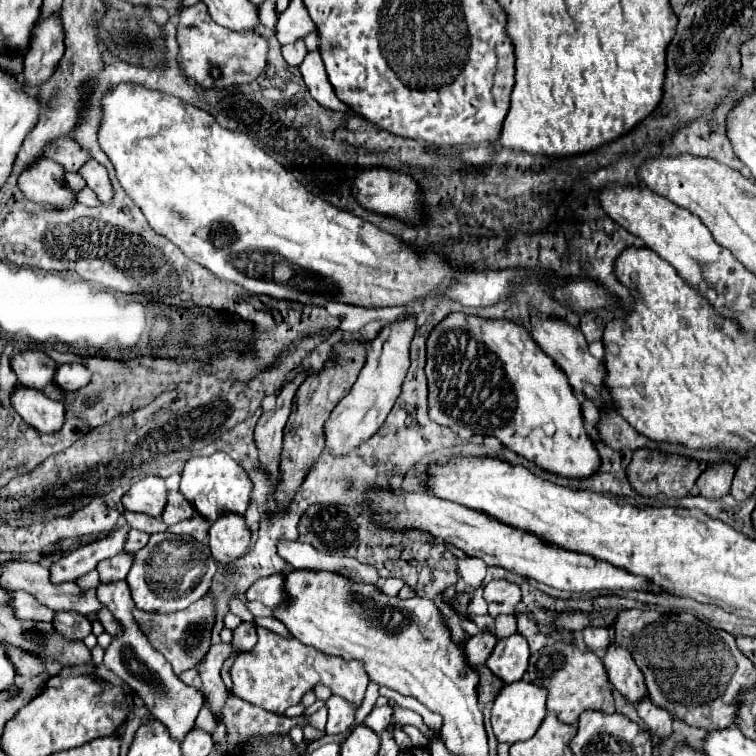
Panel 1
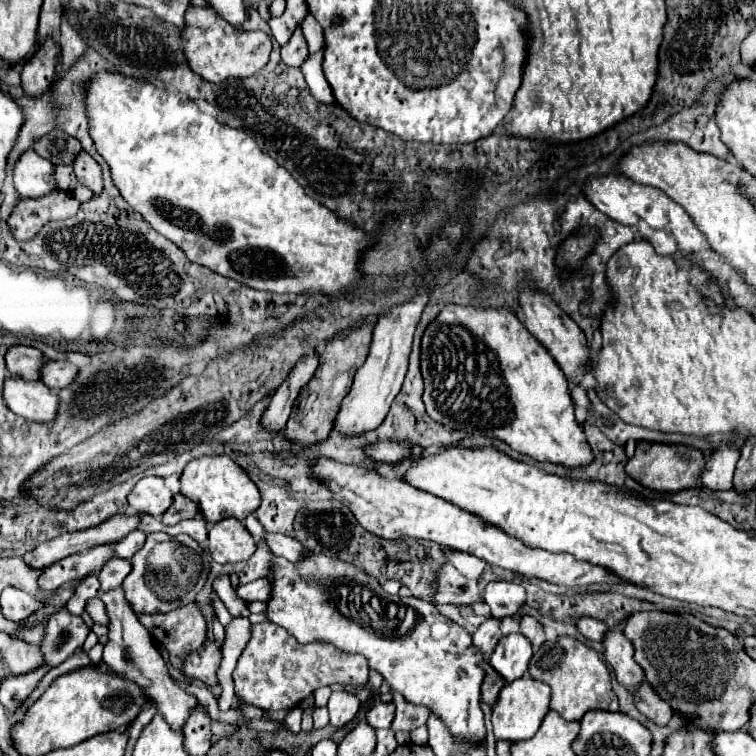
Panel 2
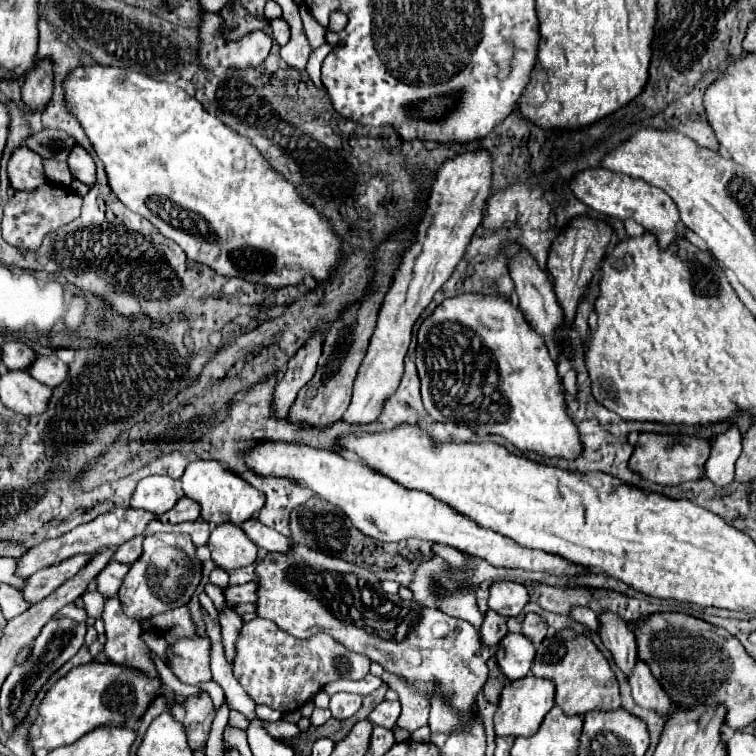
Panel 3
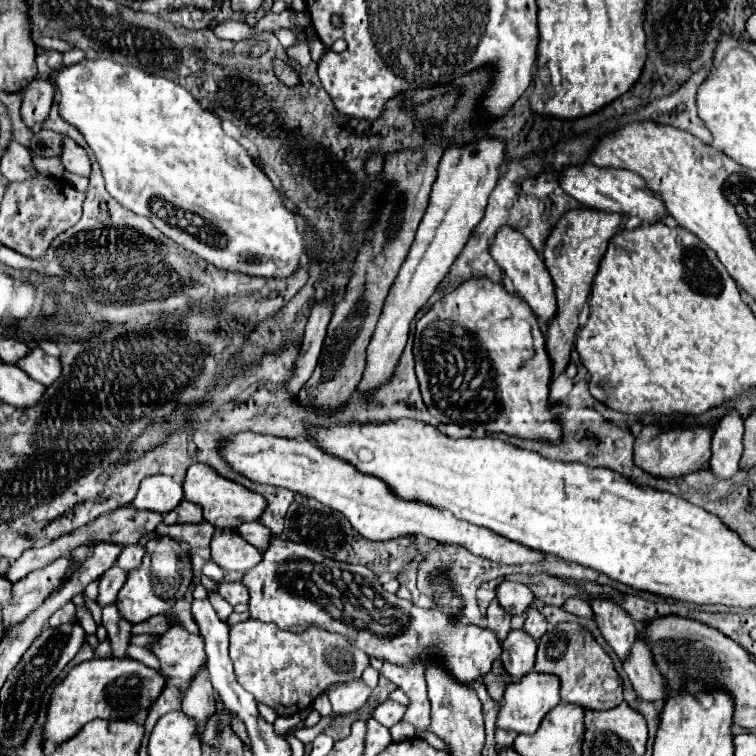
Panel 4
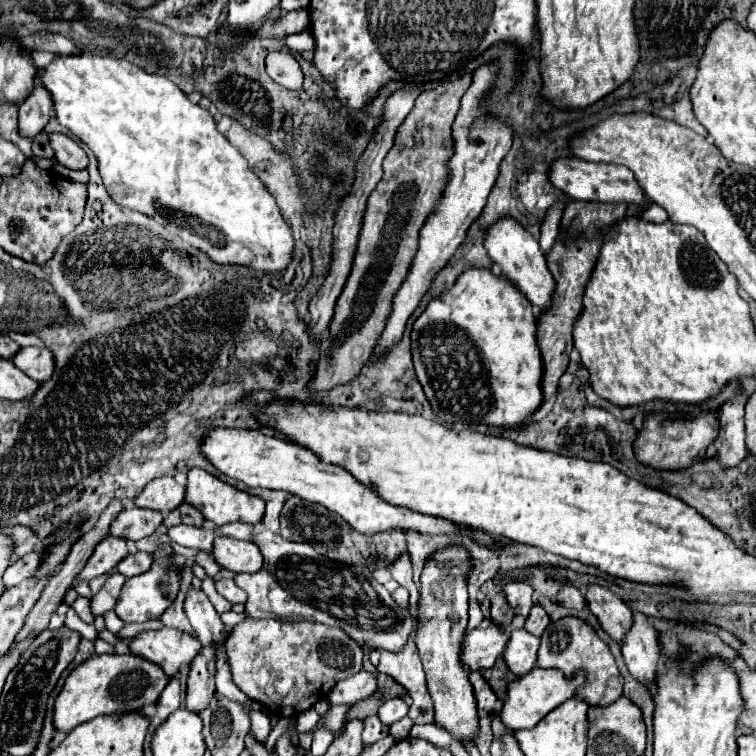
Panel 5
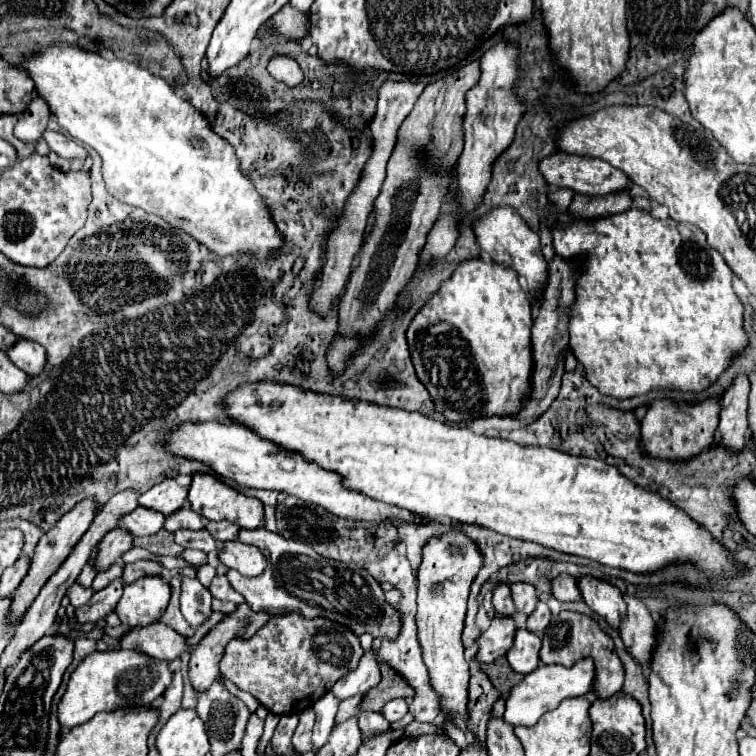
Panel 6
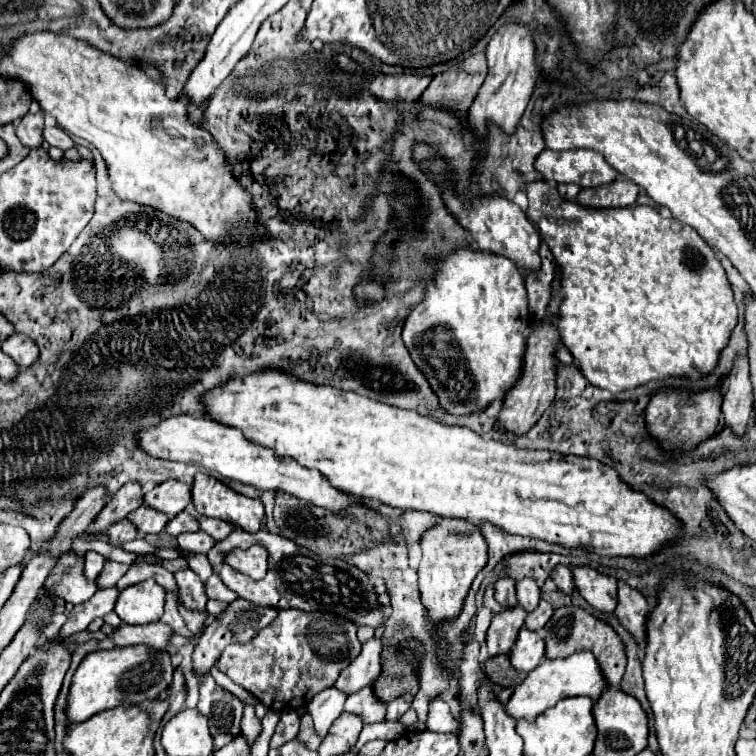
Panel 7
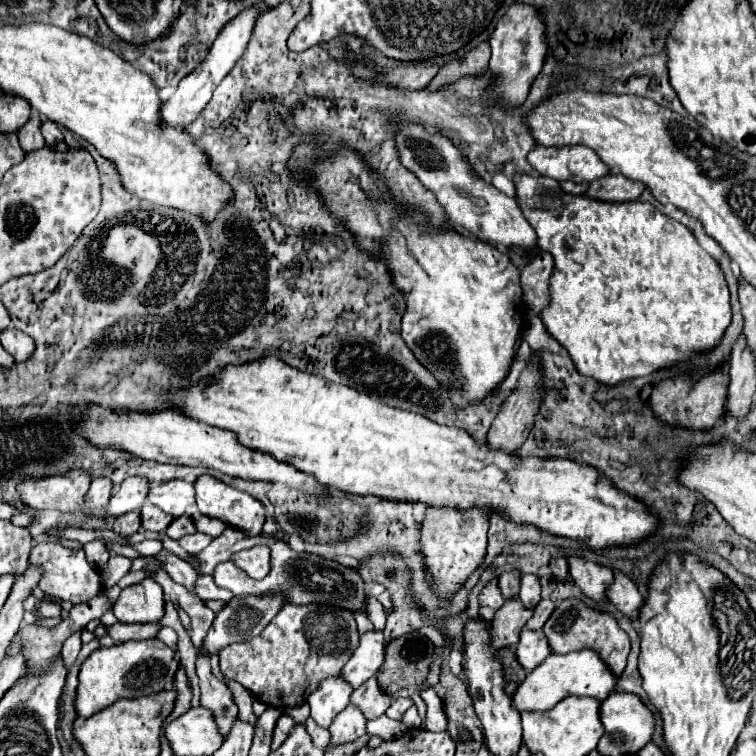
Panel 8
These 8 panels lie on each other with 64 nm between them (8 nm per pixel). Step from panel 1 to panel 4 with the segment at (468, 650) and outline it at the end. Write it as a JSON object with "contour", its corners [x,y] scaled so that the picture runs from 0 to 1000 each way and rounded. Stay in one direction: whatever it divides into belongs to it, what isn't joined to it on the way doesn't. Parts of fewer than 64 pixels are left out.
{"contour":[[[656,794],[648,796],[646,810],[643,810],[643,820],[646,820],[646,833],[656,839],[659,847],[667,847],[675,836],[675,812],[667,812],[667,807],[661,807],[661,802],[656,802]]]}

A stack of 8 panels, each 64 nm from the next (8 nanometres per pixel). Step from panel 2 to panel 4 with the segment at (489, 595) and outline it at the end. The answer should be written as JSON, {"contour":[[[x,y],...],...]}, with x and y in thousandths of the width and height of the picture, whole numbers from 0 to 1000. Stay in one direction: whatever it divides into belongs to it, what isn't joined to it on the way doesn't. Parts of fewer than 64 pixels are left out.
{"contour":[[[664,770],[659,778],[656,778],[656,796],[677,815],[685,815],[690,812],[701,796],[706,794],[704,783],[698,775],[693,772],[685,772],[685,770]]]}

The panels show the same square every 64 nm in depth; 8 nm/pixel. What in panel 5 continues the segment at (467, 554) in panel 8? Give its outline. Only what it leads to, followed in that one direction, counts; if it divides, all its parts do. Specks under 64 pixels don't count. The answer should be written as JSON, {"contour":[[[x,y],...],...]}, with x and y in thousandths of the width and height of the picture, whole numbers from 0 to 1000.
{"contour":[[[606,722],[590,725],[579,730],[571,741],[566,741],[558,757],[556,802],[550,807],[553,815],[550,854],[561,878],[566,915],[574,929],[574,958],[595,968],[606,981],[630,981],[635,971],[627,910],[619,902],[616,886],[608,881],[608,844],[614,844],[619,823],[619,783],[616,783],[619,751],[622,751],[619,735]]]}

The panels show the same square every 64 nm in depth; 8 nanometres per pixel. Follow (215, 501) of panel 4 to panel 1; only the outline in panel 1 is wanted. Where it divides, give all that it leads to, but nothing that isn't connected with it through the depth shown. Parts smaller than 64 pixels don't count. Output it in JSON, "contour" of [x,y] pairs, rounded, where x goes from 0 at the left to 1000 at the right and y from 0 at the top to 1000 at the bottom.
{"contour":[[[286,598],[272,606],[251,606],[241,622],[241,638],[238,638],[238,651],[246,656],[246,661],[259,672],[262,680],[275,685],[275,690],[283,690],[299,677],[312,677],[323,680],[331,664],[331,651],[333,651],[333,638],[323,619],[307,608],[299,598]]]}

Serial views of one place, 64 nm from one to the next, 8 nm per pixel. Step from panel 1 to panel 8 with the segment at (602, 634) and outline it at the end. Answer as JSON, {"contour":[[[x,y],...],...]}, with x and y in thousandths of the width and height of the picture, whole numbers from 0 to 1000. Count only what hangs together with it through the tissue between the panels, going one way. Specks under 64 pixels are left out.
{"contour":[[[735,738],[728,743],[730,759],[735,767],[749,767],[751,765],[751,741],[749,738]]]}

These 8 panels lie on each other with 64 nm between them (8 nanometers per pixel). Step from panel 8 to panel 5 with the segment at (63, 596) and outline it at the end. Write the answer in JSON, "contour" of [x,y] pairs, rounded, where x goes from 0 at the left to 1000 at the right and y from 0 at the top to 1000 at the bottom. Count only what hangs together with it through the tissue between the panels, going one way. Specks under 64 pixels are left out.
{"contour":[[[103,791],[98,799],[95,799],[95,804],[101,807],[101,812],[114,823],[114,825],[124,825],[124,815],[122,815],[122,810],[119,810],[119,796],[114,794],[114,791]]]}

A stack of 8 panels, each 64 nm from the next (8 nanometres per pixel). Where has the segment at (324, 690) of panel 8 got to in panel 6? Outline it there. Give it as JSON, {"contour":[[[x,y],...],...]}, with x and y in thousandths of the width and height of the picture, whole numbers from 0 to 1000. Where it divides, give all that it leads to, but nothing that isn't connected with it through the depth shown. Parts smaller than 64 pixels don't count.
{"contour":[[[429,918],[429,923],[423,923],[423,929],[415,931],[415,942],[418,942],[418,960],[415,960],[415,971],[413,971],[413,995],[421,997],[421,992],[434,981],[437,968],[442,966],[442,947],[447,939],[447,923],[439,923],[439,918]]]}

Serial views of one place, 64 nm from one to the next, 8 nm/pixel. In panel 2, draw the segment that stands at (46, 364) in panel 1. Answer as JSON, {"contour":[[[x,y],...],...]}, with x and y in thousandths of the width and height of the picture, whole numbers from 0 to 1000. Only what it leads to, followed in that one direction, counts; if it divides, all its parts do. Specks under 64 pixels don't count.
{"contour":[[[16,458],[8,466],[8,484],[16,497],[26,497],[34,505],[53,503],[56,487],[63,481],[63,474],[50,463],[40,458]]]}

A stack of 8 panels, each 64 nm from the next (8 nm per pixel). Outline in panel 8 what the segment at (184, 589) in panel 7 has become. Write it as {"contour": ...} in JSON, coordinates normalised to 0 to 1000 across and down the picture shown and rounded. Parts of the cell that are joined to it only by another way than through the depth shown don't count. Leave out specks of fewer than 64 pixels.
{"contour":[[[220,728],[209,735],[209,741],[214,743],[214,751],[225,759],[225,765],[228,765],[230,770],[241,772],[251,786],[259,788],[259,767],[262,767],[262,757],[259,757],[249,743],[233,738],[230,733],[225,733],[225,730],[220,730]]]}

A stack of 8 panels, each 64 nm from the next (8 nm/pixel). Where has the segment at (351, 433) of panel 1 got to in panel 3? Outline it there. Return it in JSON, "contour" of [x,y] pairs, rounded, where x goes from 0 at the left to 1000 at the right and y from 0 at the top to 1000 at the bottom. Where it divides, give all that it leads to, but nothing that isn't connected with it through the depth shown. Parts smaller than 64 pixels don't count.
{"contour":[[[643,198],[616,201],[593,212],[571,246],[569,275],[556,294],[550,323],[534,336],[529,357],[513,384],[500,415],[497,437],[489,447],[487,468],[474,489],[468,505],[468,521],[460,542],[450,553],[458,561],[495,561],[500,558],[511,529],[524,519],[534,495],[534,474],[542,458],[542,444],[550,423],[569,402],[574,386],[598,365],[606,347],[614,341],[616,325],[627,304],[638,294],[638,280],[648,259],[648,204]]]}

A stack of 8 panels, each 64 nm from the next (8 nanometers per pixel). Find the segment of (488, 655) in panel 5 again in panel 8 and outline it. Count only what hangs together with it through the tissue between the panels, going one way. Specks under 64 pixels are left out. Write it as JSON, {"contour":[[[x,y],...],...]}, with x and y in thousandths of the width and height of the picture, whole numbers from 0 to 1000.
{"contour":[[[685,791],[669,794],[667,802],[653,812],[653,820],[651,820],[651,831],[648,831],[651,857],[661,860],[661,857],[683,854],[685,839],[701,815],[704,815],[704,807],[693,804]]]}

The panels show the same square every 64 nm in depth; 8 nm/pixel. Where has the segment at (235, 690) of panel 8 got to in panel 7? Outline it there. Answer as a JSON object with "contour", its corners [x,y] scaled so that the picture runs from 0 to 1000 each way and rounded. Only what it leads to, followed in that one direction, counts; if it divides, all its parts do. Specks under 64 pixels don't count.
{"contour":[[[325,934],[325,937],[323,937],[320,968],[323,968],[325,979],[328,979],[328,987],[333,987],[333,984],[336,984],[336,976],[341,976],[341,971],[344,971],[344,950],[339,950],[333,934]]]}

